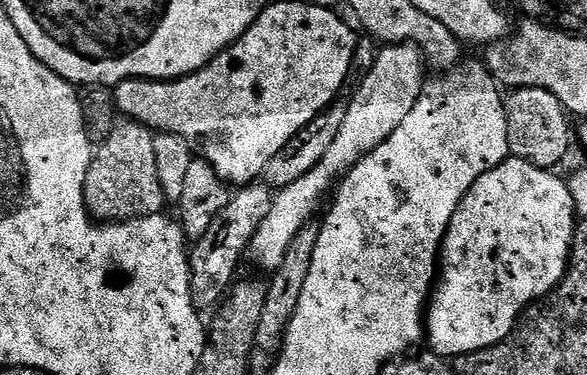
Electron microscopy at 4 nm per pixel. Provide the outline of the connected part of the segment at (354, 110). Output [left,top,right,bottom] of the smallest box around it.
[249,43,428,271]

